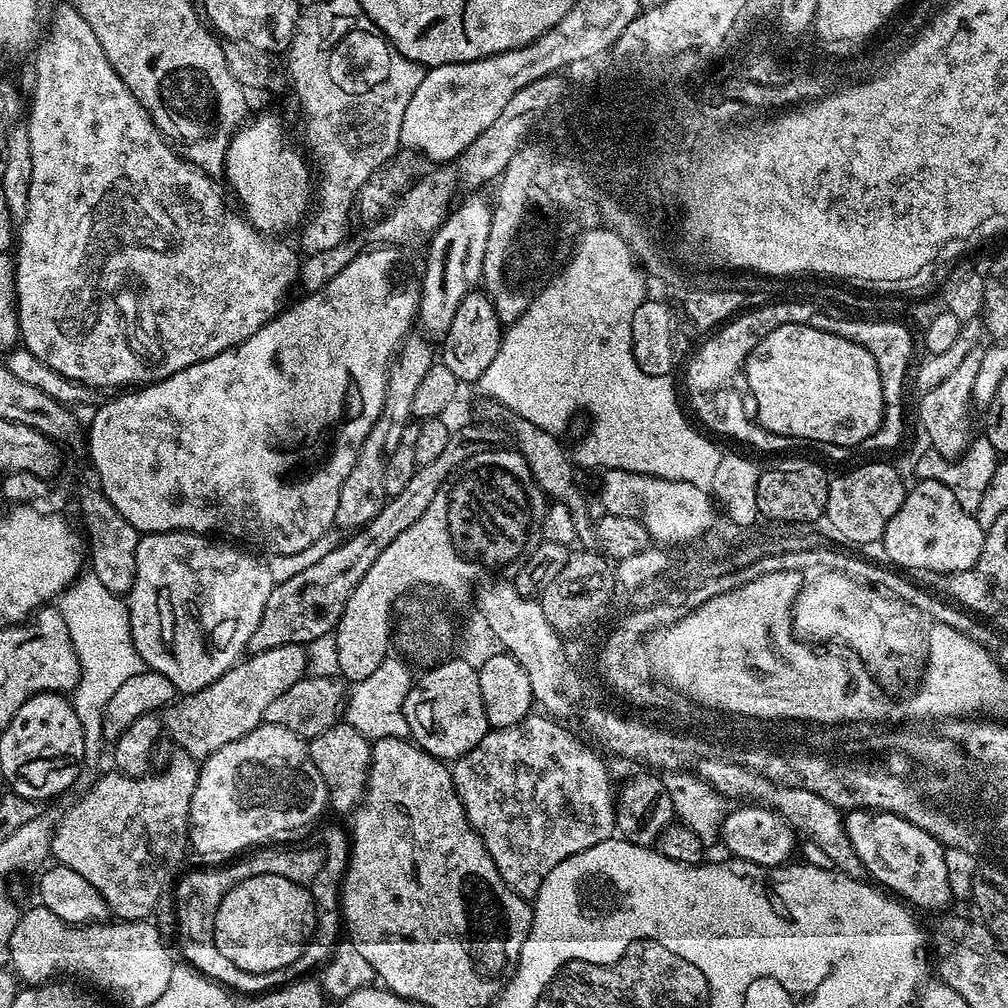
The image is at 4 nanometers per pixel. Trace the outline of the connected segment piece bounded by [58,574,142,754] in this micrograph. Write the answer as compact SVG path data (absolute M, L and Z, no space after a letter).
M81 575L58 597L58 607L64 616L66 630L70 630L70 642L80 663L80 681L70 699L76 708L78 722L82 722L85 753L92 754L102 747L102 722L107 703L126 678L141 672L140 655L130 634L125 597L106 590L96 576Z

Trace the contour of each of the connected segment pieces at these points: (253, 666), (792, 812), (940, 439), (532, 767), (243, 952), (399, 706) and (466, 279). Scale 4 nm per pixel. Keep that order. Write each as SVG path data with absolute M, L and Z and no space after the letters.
M299 644L262 650L233 664L222 678L210 682L210 686L181 695L167 709L168 717L164 724L179 751L190 754L197 762L203 762L222 750L222 746L238 742L238 738L265 723L264 715L270 702L290 690L294 682L303 680L307 672L308 654Z
M728 760L702 761L698 767L698 776L729 801L747 802L749 805L771 808L801 837L804 835L806 839L813 840L820 847L821 854L829 860L825 861L833 869L843 872L846 876L860 878L865 875L862 862L844 829L841 809L830 806L826 798L818 798L818 794L810 794L810 790L772 784L766 778L762 778L762 774Z
M979 347L972 348L962 363L955 368L934 390L923 393L920 399L920 420L924 423L924 432L928 435L931 451L947 458L961 457L974 439L972 420L968 417L968 408L972 404L972 387L974 378L978 378L978 366L982 362L982 351Z
M530 714L522 722L518 722L509 728L493 728L484 737L478 746L474 746L451 765L454 786L458 790L458 798L466 810L466 818L472 823L473 830L480 835L480 840L484 844L484 849L490 854L494 866L502 874L502 878L507 882L517 894L525 898L535 898L540 893L540 887L545 878L562 862L566 862L574 854L582 854L582 850L590 850L590 846L598 846L598 842L613 839L616 832L616 802L614 799L614 784L608 777L608 768L604 765L604 760L592 748L587 748L578 737L572 732L567 732L563 728L559 719L548 714Z
M258 874L254 878L246 878L242 882L238 882L238 886L231 888L222 898L212 927L214 942L218 946L218 950L222 950L222 954L226 954L226 958L230 958L230 962L234 962L234 966L238 966L238 970L246 970L247 972L273 972L290 966L299 956L304 955L304 946L312 939L312 932L315 928L316 907L312 901L311 891L305 885L290 882L290 878L278 878L278 874Z
M389 658L370 674L370 678L355 681L346 696L346 722L358 730L370 742L399 736L408 736L408 723L404 717L406 694L413 686L413 673L408 673L409 665L400 658Z
M469 195L472 196L469 200L461 199L444 219L439 230L433 232L427 241L428 257L424 260L424 277L418 287L418 324L425 328L423 331L429 337L440 338L450 330L450 322L454 322L454 314L458 306L462 306L462 298L474 291L484 275L492 208L489 201L487 204L478 195Z

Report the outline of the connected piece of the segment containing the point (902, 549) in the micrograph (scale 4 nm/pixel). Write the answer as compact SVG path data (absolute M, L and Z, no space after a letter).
M917 479L915 483L905 491L898 514L886 522L882 549L888 555L887 563L897 569L917 568L935 574L973 571L983 548L985 530L973 513L958 504L953 491L942 481Z

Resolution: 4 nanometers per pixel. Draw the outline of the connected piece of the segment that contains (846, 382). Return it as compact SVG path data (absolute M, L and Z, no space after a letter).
M793 322L786 326L778 326L778 330L770 330L758 346L749 354L748 360L744 363L743 379L746 381L747 391L750 393L750 400L756 403L754 408L754 419L767 430L779 436L793 436L795 440L811 440L817 444L837 444L846 450L852 447L863 445L866 438L870 438L878 430L878 426L884 417L884 403L882 402L882 378L878 378L878 366L874 366L874 358L870 358L870 350L842 338L838 334L830 334L826 330L818 330L806 322Z

